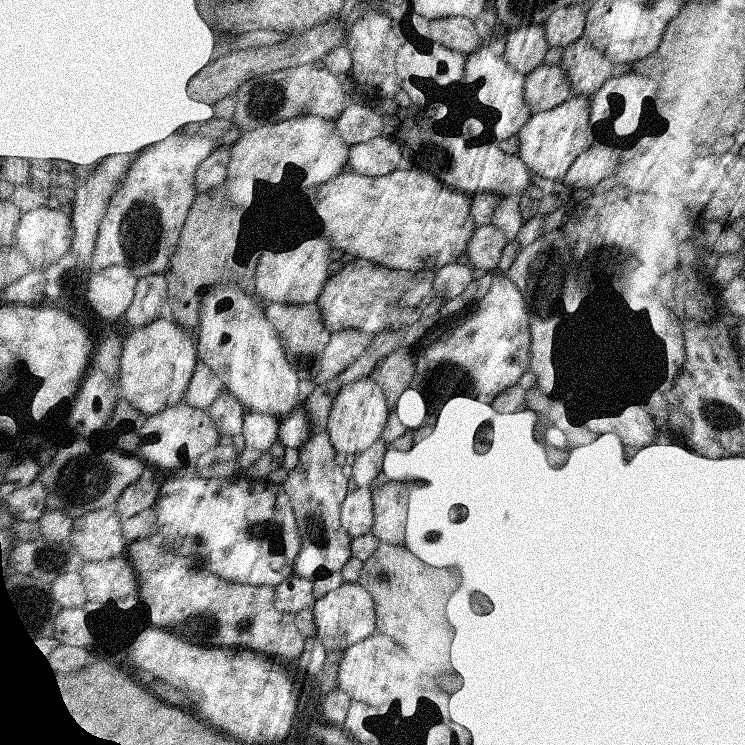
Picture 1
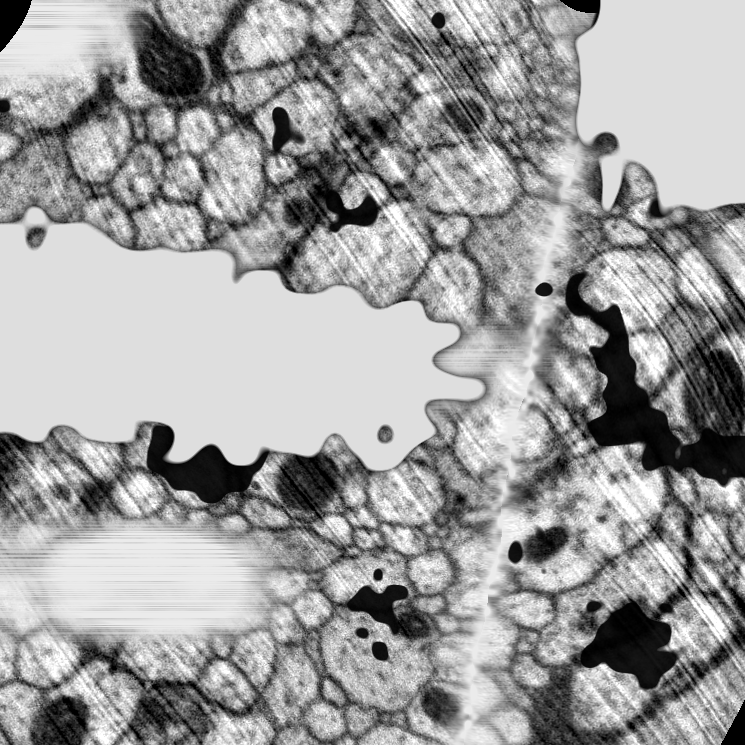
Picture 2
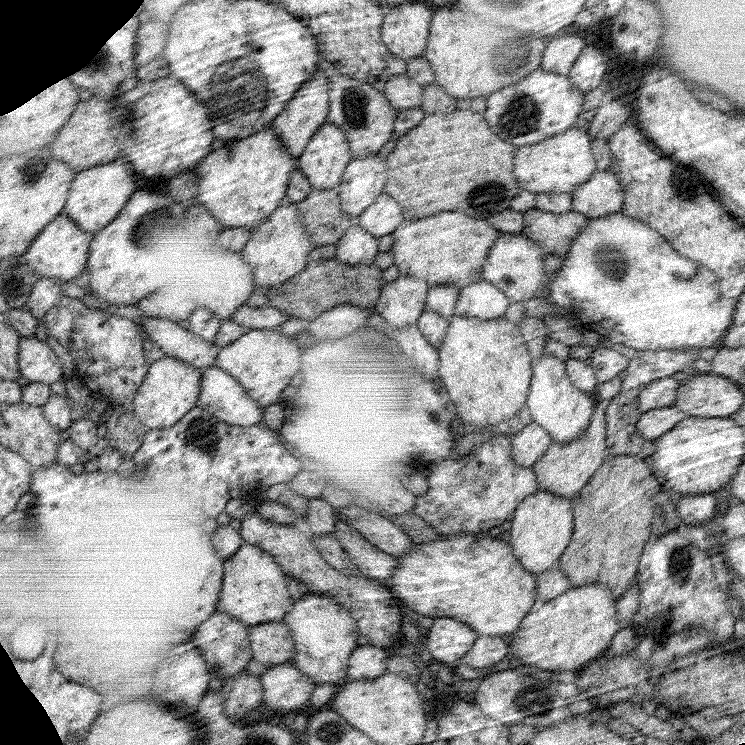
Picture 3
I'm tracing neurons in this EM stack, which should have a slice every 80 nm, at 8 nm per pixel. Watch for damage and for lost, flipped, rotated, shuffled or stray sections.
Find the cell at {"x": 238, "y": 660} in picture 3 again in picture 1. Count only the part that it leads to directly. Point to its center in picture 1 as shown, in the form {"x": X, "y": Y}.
{"x": 591, "y": 76}

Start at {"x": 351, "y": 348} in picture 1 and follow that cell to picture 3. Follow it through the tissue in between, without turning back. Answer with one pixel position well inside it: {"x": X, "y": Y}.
{"x": 527, "y": 446}

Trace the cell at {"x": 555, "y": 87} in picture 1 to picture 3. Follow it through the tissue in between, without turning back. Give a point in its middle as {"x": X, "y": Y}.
{"x": 271, "y": 643}

